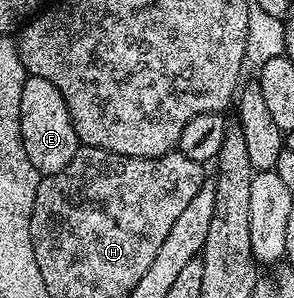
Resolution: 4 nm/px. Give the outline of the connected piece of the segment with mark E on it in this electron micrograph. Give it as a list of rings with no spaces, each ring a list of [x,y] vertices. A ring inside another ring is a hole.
[[[25,77],[20,101],[20,131],[26,156],[42,176],[62,172],[62,168],[74,160],[82,145],[80,137],[74,132],[66,100],[62,100],[62,92],[58,92],[58,88],[54,88],[54,84],[45,78]]]

